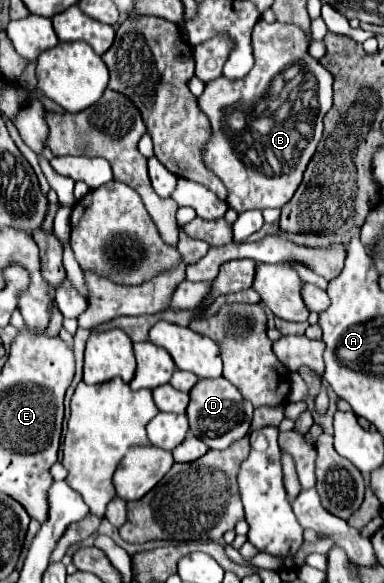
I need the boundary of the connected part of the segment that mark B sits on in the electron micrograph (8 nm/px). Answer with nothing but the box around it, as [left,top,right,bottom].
[197,19,333,213]

